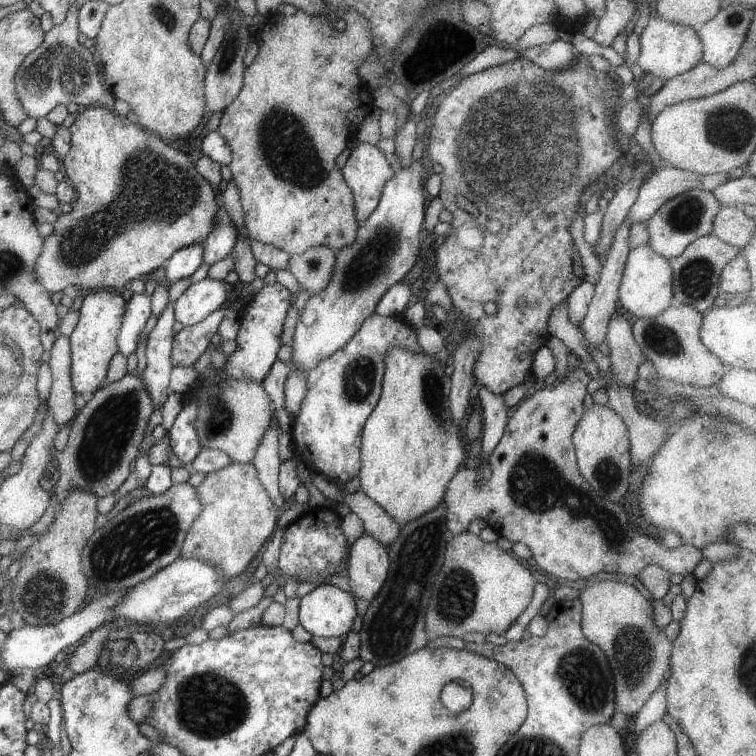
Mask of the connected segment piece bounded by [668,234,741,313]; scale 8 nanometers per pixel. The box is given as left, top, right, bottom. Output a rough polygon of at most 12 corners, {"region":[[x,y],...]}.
{"region":[[715,235],[668,258],[672,304],[702,313],[737,247]]}

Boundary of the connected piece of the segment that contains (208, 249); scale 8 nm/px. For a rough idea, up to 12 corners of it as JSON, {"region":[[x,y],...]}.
{"region":[[217,193],[214,225],[202,242],[209,266],[230,254],[238,234]]}

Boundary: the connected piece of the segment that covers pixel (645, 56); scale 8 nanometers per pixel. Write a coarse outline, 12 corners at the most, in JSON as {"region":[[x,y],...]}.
{"region":[[649,17],[637,64],[667,80],[701,62],[696,30]]}

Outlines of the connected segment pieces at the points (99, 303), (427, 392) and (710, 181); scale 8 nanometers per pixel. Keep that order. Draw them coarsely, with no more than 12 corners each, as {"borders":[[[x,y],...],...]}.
{"borders":[[[111,290],[83,297],[68,334],[74,394],[102,384],[126,302]],[[423,350],[384,355],[359,490],[399,526],[463,462],[450,378]],[[669,165],[639,187],[626,218],[645,222],[689,189],[712,191],[727,174],[698,175]]]}

